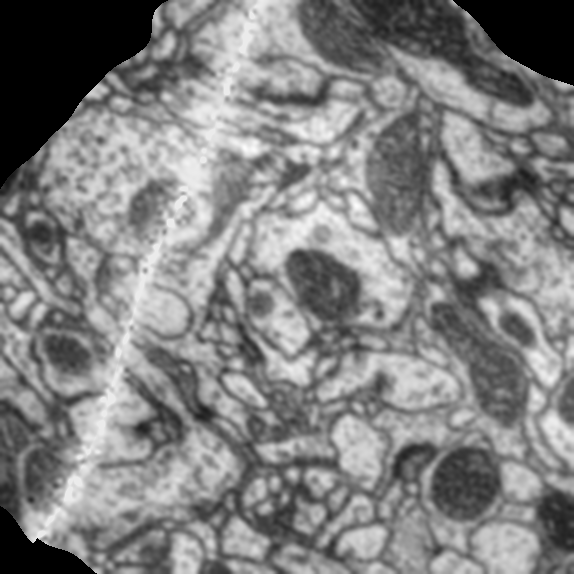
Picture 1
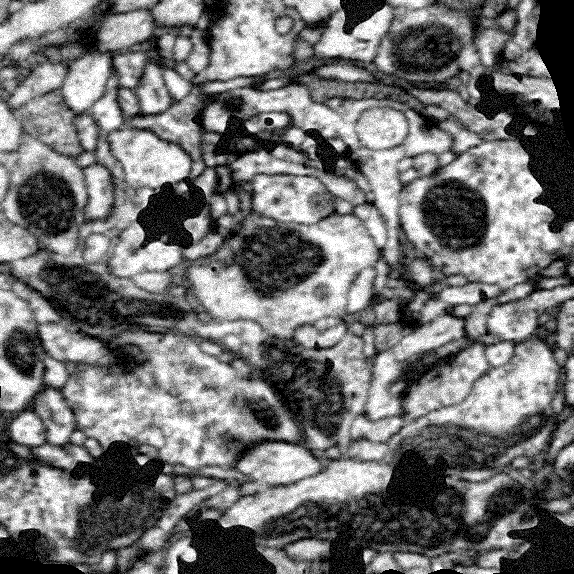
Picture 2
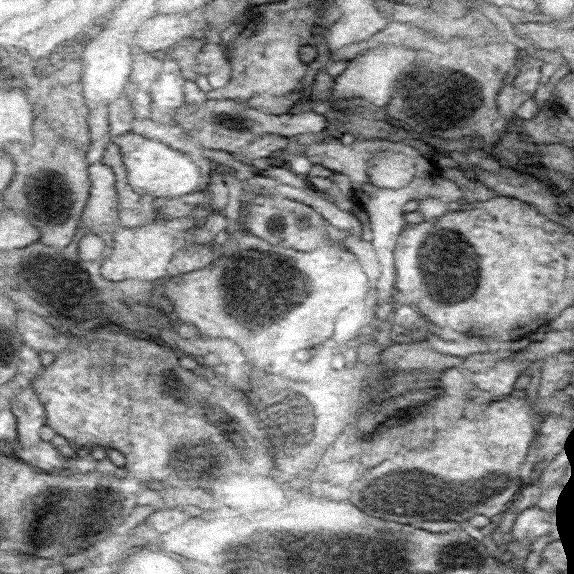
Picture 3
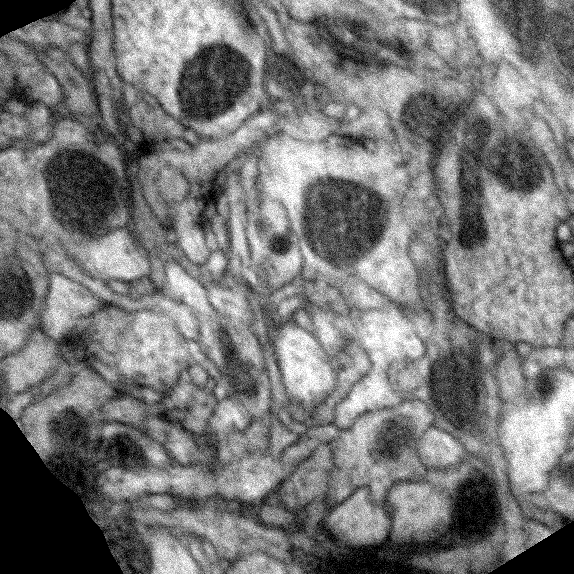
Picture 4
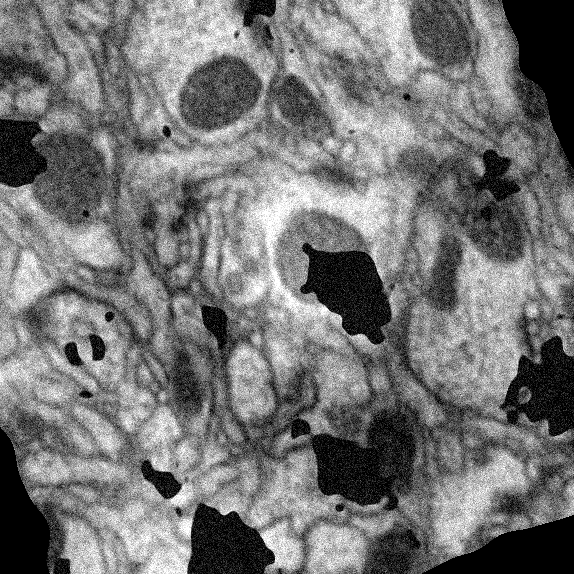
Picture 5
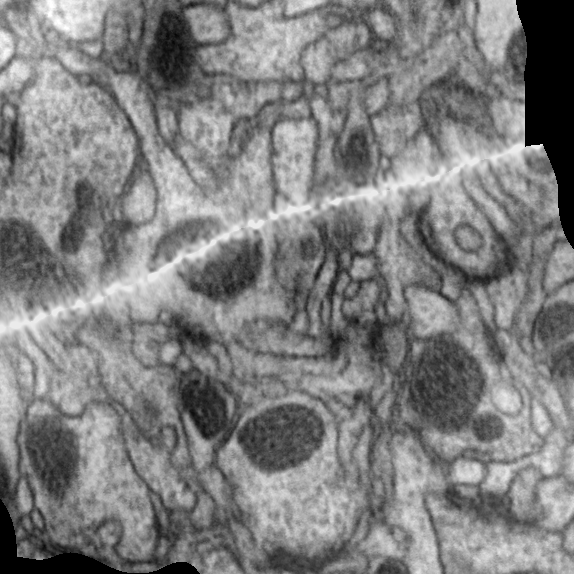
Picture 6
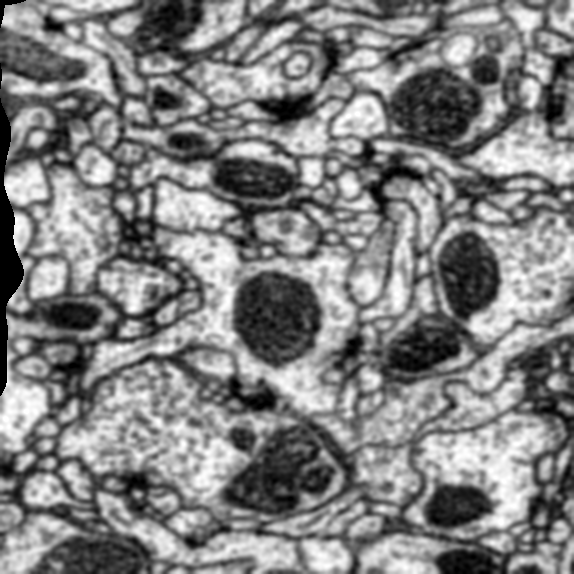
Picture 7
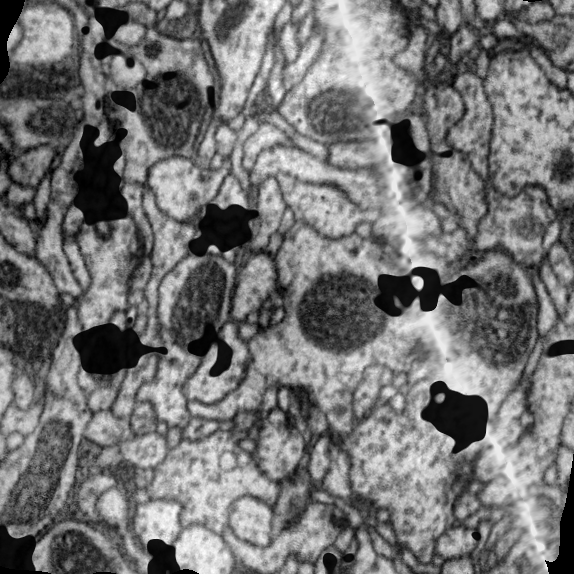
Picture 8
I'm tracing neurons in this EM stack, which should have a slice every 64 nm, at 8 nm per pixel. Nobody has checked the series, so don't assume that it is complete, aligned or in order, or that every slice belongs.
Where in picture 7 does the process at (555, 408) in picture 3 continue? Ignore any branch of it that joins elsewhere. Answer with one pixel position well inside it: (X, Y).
(558, 382)

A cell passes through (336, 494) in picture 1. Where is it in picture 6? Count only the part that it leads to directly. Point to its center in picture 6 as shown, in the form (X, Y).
(375, 96)

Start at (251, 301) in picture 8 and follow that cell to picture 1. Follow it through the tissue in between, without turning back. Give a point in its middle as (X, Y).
(272, 311)

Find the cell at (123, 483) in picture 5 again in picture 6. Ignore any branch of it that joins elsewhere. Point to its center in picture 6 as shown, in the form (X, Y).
(512, 119)

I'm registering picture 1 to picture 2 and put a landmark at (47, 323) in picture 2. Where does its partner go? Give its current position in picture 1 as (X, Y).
(544, 395)

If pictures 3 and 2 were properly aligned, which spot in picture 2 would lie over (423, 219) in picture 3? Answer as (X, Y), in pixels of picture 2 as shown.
(421, 173)

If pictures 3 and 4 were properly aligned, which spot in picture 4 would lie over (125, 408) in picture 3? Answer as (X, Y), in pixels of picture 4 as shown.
(518, 256)

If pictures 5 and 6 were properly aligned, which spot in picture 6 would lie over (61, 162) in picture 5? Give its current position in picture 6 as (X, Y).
(450, 406)

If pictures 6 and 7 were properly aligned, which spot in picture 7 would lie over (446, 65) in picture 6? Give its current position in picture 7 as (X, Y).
(118, 44)

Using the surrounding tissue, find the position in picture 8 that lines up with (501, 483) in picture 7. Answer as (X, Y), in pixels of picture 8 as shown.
(551, 114)

